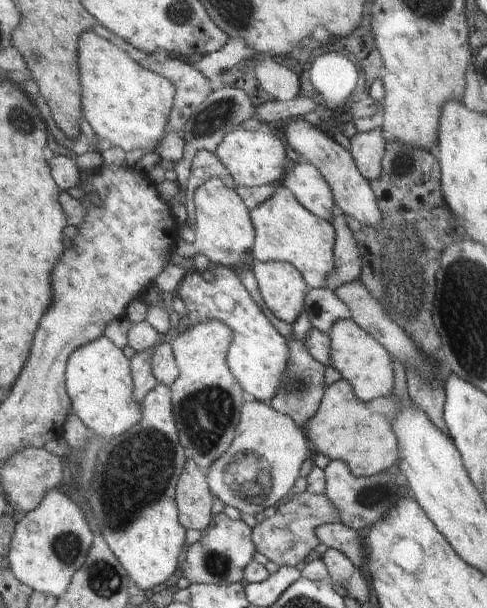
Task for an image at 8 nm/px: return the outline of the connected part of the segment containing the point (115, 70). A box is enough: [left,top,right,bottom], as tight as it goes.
[80,31,178,151]

